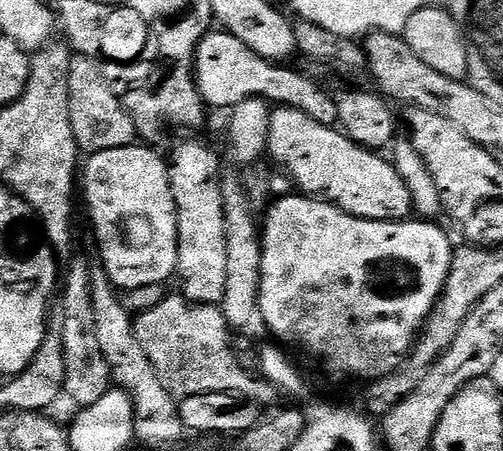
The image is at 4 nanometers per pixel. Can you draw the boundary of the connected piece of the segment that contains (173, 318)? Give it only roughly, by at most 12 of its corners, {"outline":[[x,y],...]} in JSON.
{"outline":[[168,294],[136,337],[174,397],[274,392],[219,307]]}

